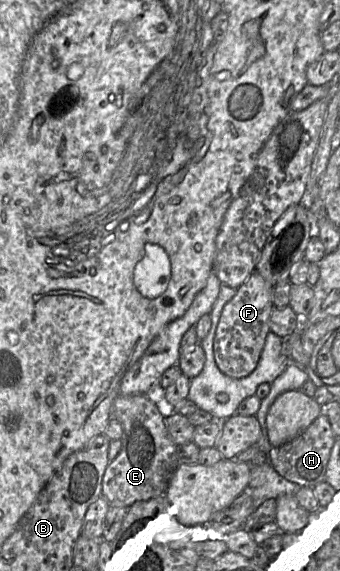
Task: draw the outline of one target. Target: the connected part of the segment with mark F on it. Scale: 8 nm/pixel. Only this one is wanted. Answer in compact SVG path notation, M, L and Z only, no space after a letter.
M254 271L224 306L214 338L215 361L220 371L235 379L251 376L258 368L270 332L270 316L274 309L273 286Z

